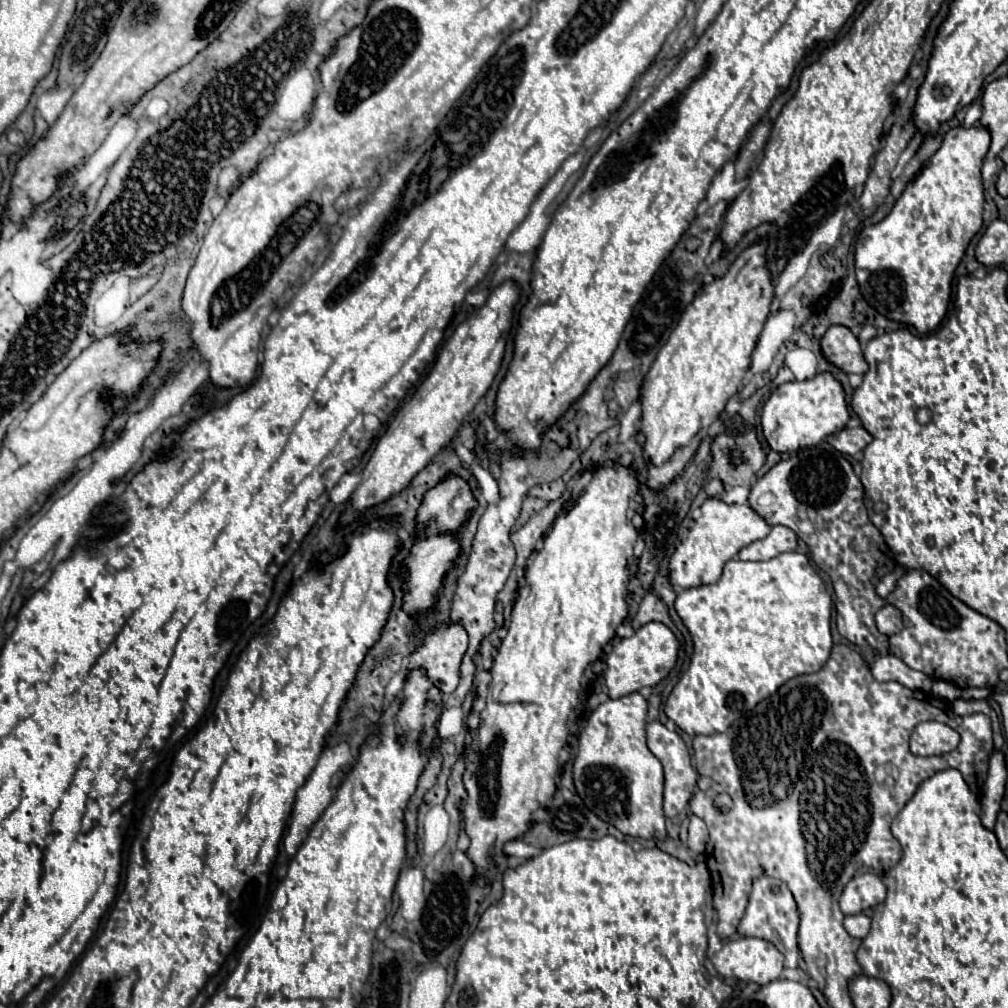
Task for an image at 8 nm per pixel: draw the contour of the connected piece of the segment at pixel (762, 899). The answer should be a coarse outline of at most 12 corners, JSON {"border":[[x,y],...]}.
{"border":[[769,876],[753,882],[737,926],[769,940],[799,966],[799,914],[789,888]]}

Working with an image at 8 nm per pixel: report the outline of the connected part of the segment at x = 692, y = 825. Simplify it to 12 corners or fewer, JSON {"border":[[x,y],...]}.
{"border":[[689,818],[687,846],[705,852],[707,826],[701,818]]}

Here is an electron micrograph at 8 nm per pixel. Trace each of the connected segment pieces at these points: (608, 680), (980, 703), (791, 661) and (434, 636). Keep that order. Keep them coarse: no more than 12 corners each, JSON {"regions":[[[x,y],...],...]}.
{"regions":[[[657,622],[615,640],[609,698],[655,686],[675,666],[679,642]],[[963,700],[953,702],[957,716],[983,712],[999,726],[999,718],[987,700]],[[799,552],[677,594],[693,640],[665,714],[725,732],[829,660]],[[435,622],[409,668],[425,668],[449,696],[459,684],[467,632]]]}

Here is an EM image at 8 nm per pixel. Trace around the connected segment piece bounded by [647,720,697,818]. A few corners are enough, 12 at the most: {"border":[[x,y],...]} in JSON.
{"border":[[647,724],[647,748],[665,770],[665,816],[689,804],[697,772],[677,732]]}

